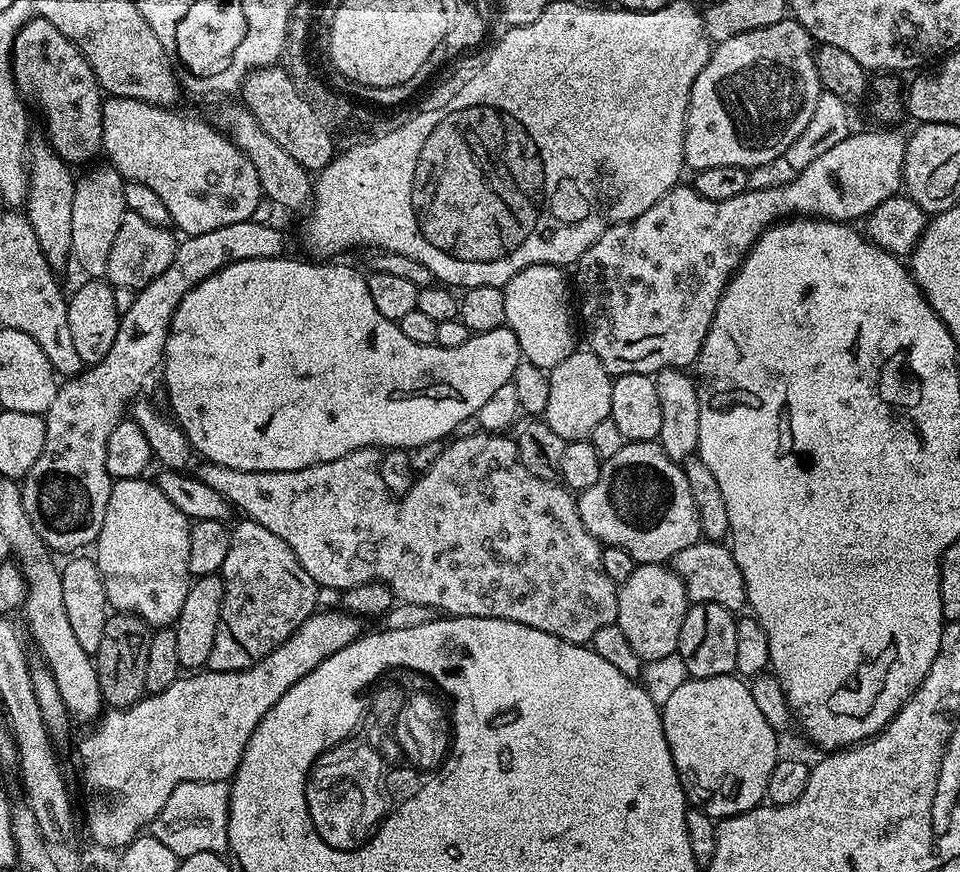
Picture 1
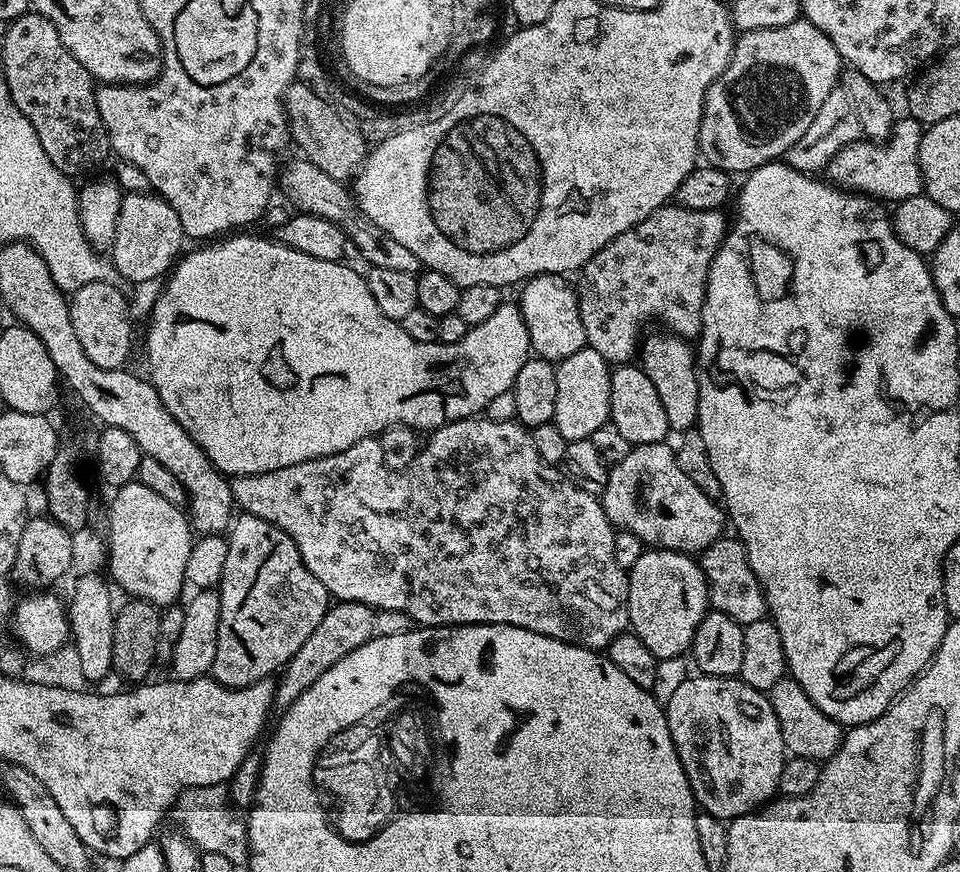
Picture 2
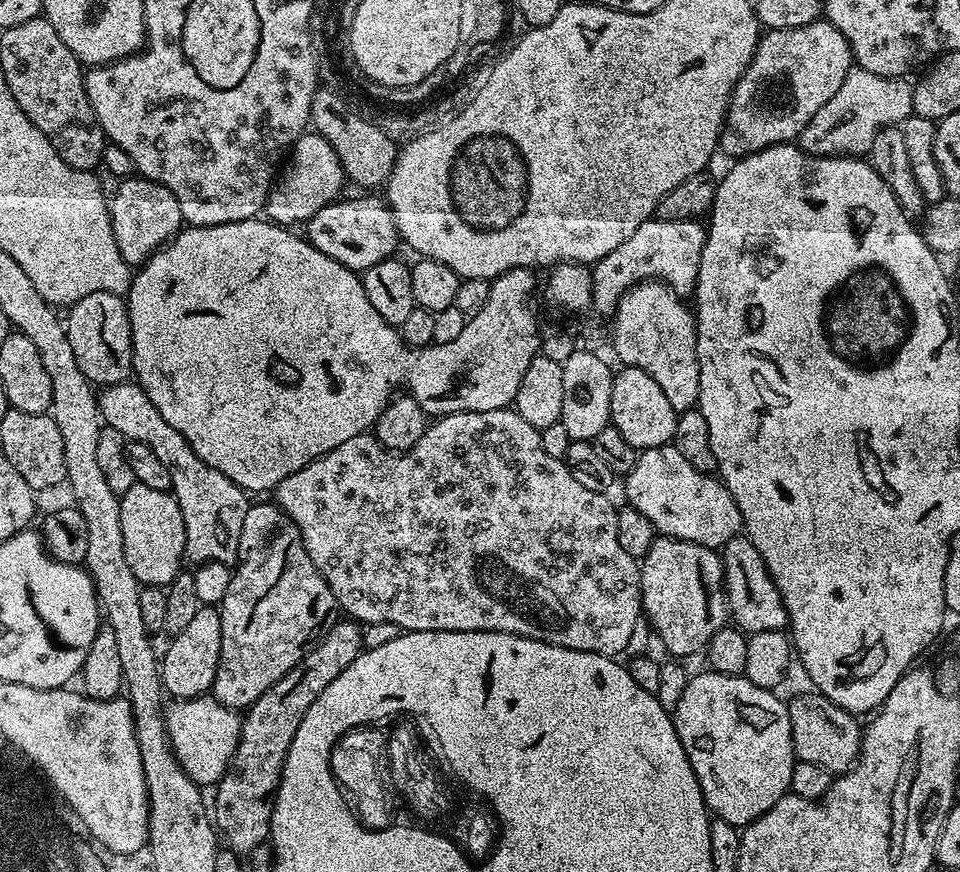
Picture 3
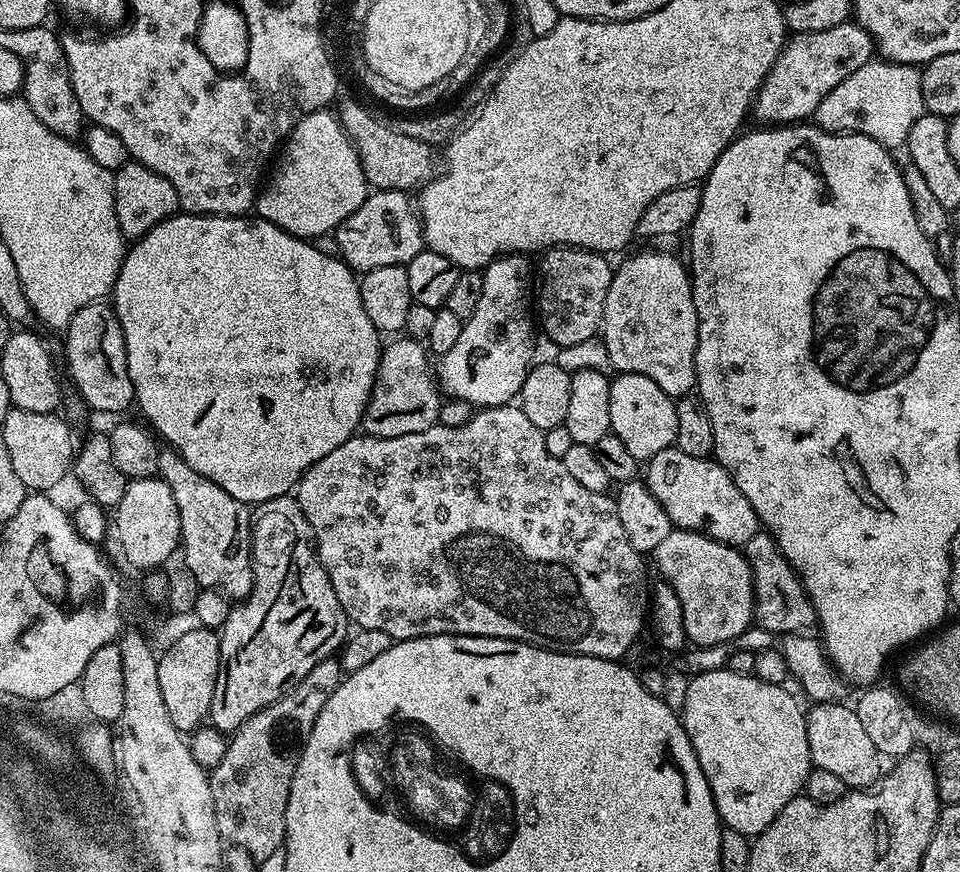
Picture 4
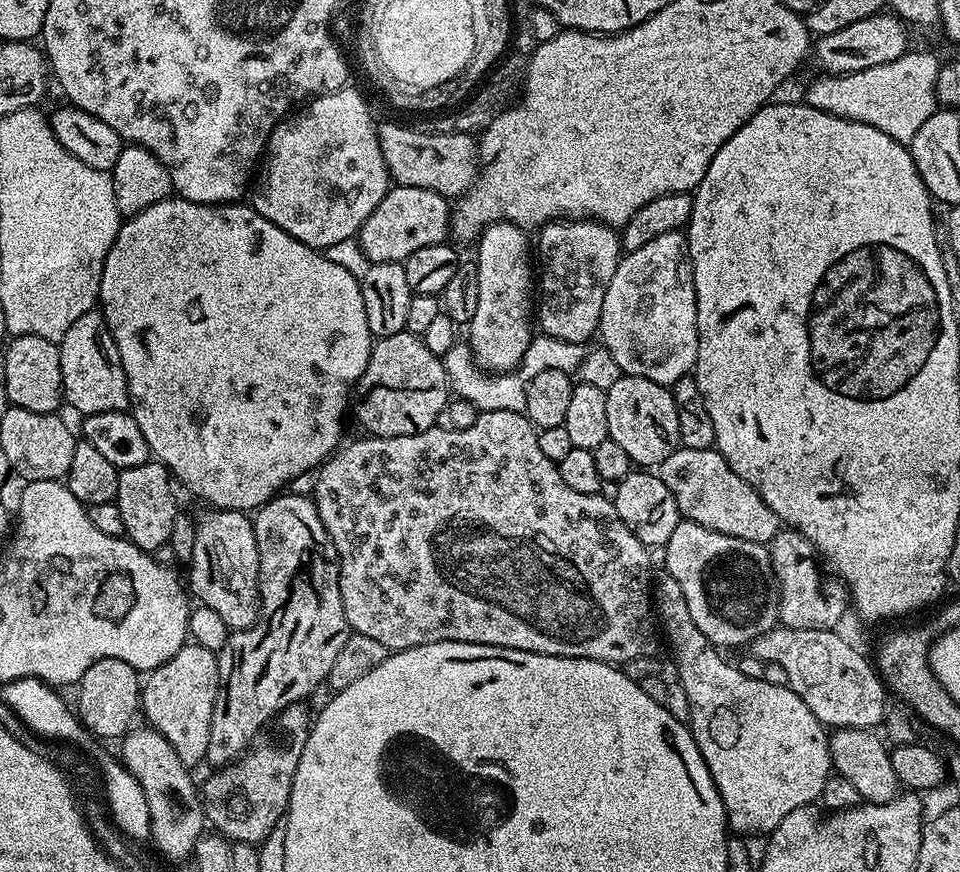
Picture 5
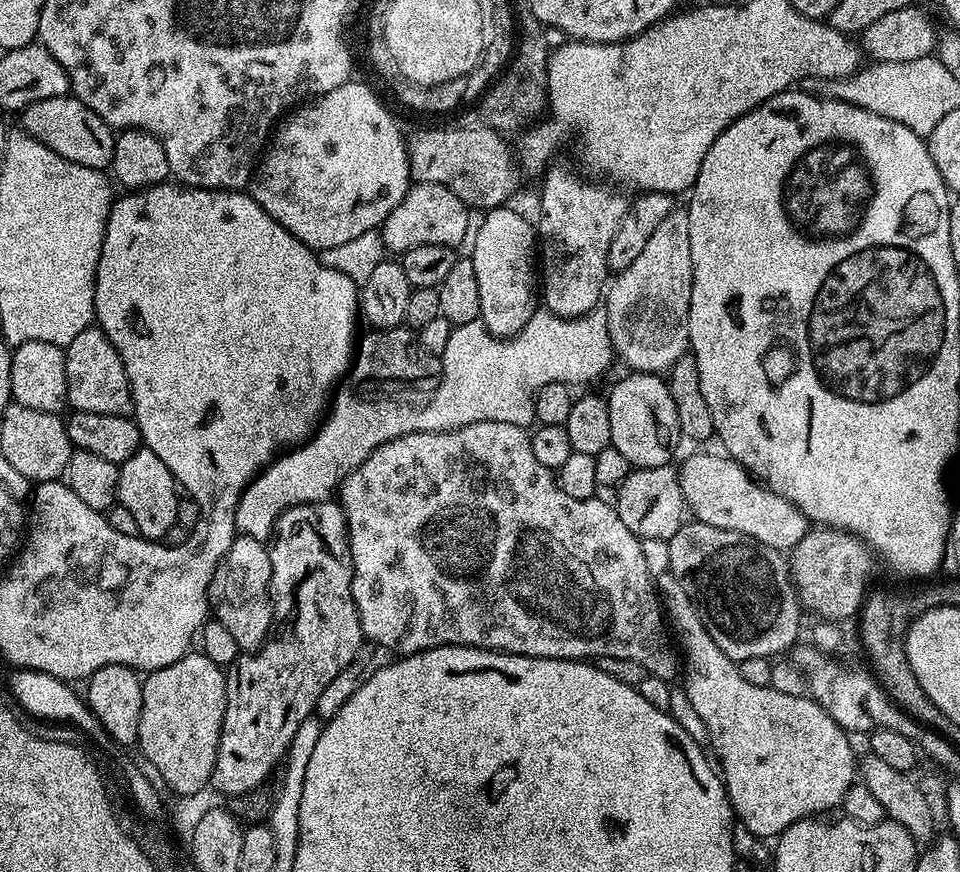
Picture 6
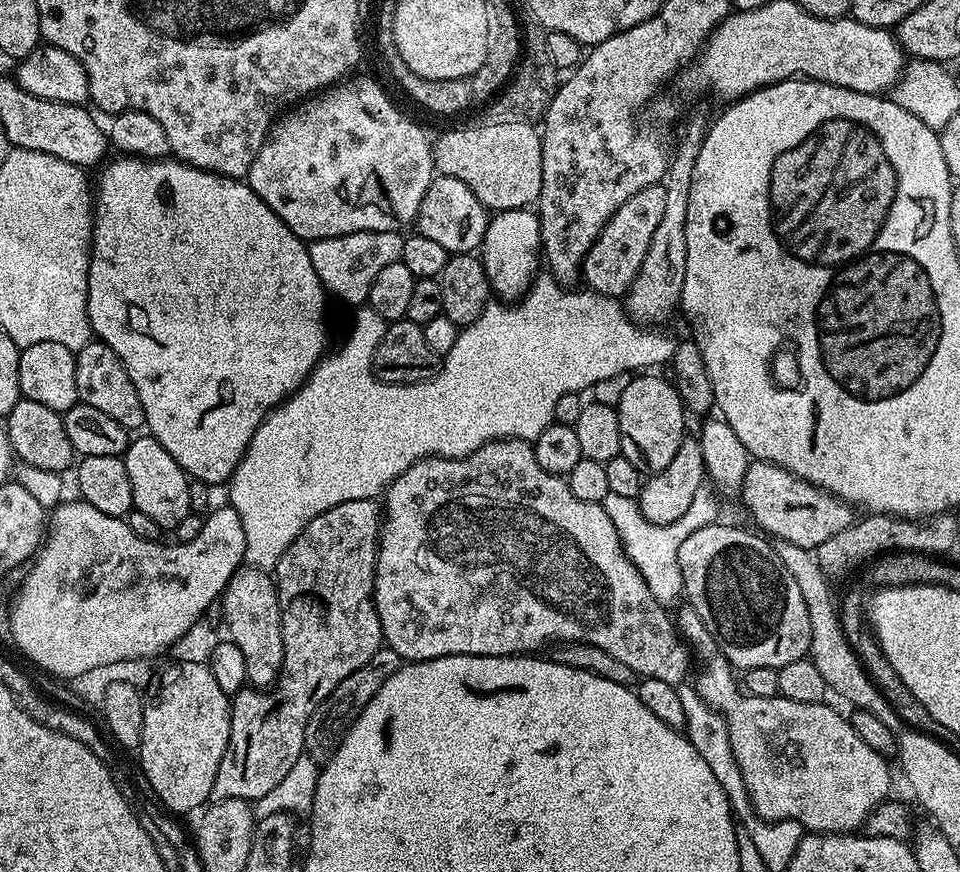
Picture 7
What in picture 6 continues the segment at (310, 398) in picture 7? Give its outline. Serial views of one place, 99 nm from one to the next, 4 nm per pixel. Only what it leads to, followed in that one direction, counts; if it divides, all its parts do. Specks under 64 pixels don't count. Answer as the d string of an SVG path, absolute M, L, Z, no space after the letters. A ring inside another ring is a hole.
M600 306L572 320L555 316L547 310L538 310L530 322L522 326L519 334L507 338L492 336L481 319L457 324L450 334L450 342L446 342L439 381L431 393L433 396L425 404L403 404L400 400L363 400L360 396L337 391L326 419L317 427L314 435L303 444L277 455L240 495L234 517L235 527L240 527L239 531L245 536L267 541L273 535L281 512L299 504L332 500L337 489L356 469L363 466L371 452L399 436L411 432L452 432L474 422L510 422L519 428L528 428L536 420L536 401L547 384L588 384L598 379L611 366L612 360L614 353L610 330L606 326L606 314Z

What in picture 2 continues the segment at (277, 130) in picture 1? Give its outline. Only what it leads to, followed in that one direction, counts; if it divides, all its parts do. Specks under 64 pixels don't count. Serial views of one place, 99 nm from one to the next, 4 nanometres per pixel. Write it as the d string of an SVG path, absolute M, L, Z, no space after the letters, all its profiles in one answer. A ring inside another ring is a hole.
M293 82L284 95L284 112L288 115L291 143L304 151L301 152L303 159L318 166L322 174L330 174L330 178L335 180L348 182L355 177L370 151L369 141L353 125L345 122L324 96L314 94L310 86Z

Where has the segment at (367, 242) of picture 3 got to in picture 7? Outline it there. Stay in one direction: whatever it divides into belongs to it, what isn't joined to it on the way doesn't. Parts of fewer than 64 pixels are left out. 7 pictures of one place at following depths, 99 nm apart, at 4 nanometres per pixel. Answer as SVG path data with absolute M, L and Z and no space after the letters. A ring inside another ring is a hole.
M436 174L426 190L426 198L422 198L414 228L419 235L446 246L449 254L475 253L483 245L489 219L489 209L484 208L478 198L474 198L474 190L470 190L466 182Z

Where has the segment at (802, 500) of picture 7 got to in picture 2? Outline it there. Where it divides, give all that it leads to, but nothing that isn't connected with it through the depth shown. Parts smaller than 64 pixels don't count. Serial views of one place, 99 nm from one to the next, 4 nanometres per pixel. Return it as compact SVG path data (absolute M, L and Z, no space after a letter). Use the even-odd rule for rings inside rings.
M668 442L635 445L622 462L611 465L602 503L610 523L634 534L648 548L699 554L726 532L725 509L690 482L682 466L678 466L673 445Z

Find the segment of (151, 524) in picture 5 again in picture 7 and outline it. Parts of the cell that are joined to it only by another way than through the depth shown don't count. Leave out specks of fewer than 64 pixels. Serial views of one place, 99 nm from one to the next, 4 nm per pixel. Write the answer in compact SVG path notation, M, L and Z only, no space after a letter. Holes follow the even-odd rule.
M140 434L131 441L124 451L124 465L126 474L130 474L130 490L132 491L132 506L142 510L158 522L161 530L174 530L182 518L192 512L190 506L190 477L187 472L166 454L166 450L150 434Z

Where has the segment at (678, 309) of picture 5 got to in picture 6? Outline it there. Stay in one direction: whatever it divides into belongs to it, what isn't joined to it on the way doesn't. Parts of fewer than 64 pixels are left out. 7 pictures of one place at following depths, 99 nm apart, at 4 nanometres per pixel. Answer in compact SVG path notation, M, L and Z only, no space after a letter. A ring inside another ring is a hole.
M676 206L650 234L638 258L626 270L615 273L602 300L612 351L629 364L632 372L664 374L678 358L689 355L691 289L690 218L687 207Z

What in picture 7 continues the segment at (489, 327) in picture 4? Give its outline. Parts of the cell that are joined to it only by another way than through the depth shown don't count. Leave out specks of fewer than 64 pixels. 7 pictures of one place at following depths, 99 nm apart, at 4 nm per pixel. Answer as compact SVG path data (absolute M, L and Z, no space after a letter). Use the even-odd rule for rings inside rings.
M531 207L495 213L488 221L482 245L482 259L488 287L501 301L515 302L532 287L542 264L540 217Z

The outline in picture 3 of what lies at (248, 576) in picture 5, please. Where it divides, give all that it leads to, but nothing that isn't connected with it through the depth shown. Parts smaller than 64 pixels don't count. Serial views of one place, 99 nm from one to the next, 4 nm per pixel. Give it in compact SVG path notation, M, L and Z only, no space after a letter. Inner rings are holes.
M125 382L101 387L98 399L100 419L107 427L118 430L118 434L131 443L150 446L150 450L162 458L166 470L170 470L170 491L182 510L182 522L186 526L187 559L196 560L197 565L208 562L235 565L240 554L242 518L246 518L246 510L250 507L249 493L230 482L222 470L214 470L214 466L208 466L202 458L198 458L190 442L186 442L186 438L182 438L182 434L178 434L178 430L174 430L162 414L158 414L154 402L150 402L139 383Z

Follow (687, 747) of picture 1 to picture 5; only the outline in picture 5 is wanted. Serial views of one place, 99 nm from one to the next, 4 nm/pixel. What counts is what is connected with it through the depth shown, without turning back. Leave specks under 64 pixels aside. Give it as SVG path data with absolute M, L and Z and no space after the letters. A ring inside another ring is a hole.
M692 634L688 640L684 669L678 676L678 682L686 690L686 698L690 702L690 731L722 798L728 828L736 834L771 834L786 814L819 801L828 777L834 772L828 745L829 733L805 702L787 686L774 686L763 679L746 678L735 663L728 661L727 664L719 654L699 635Z

